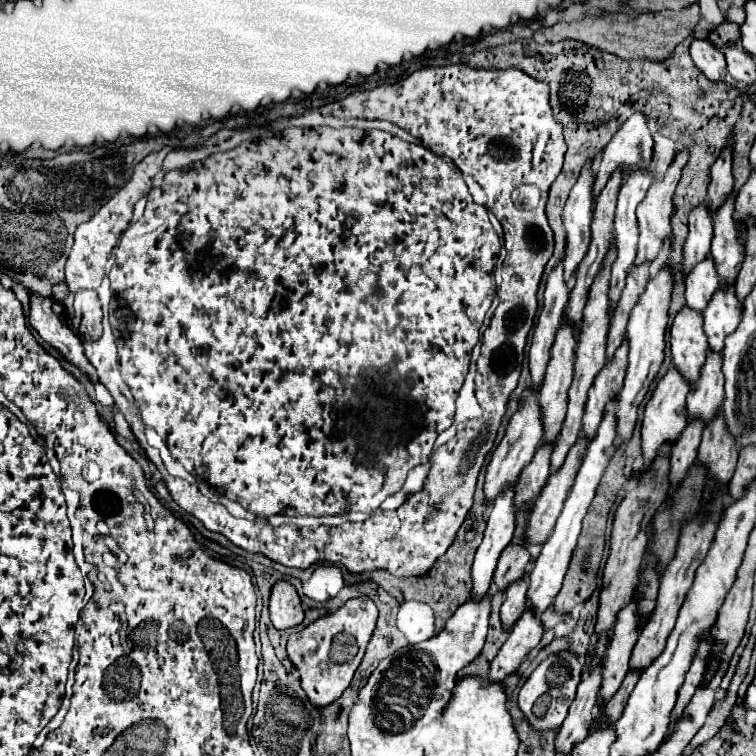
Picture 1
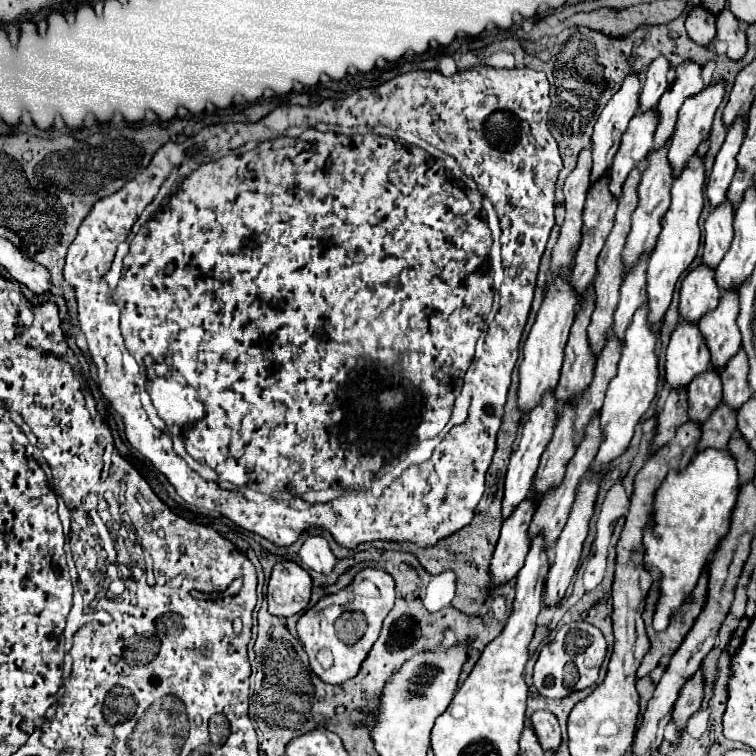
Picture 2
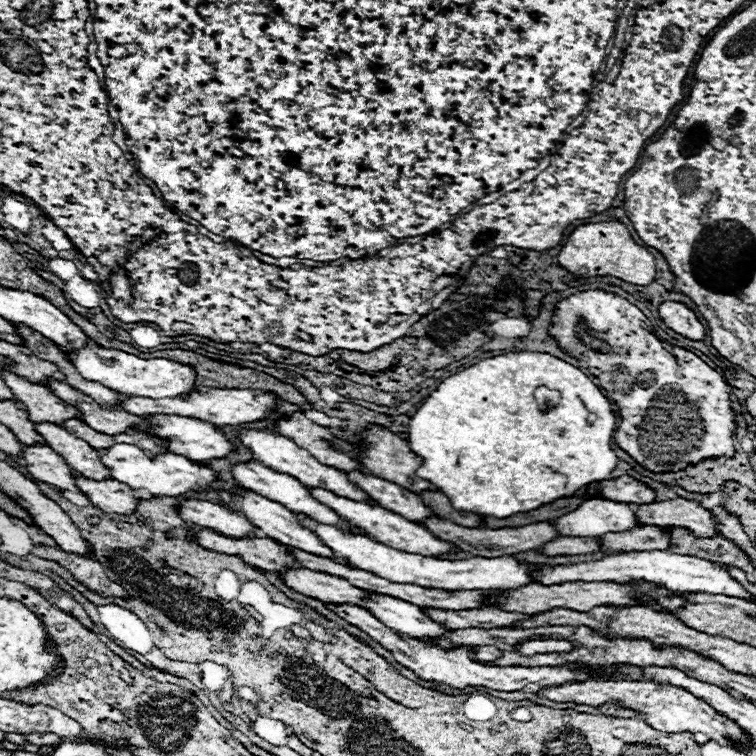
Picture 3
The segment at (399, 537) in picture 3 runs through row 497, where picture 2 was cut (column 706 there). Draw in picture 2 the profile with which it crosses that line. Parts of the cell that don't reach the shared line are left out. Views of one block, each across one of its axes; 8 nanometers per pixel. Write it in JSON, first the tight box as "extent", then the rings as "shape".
{"extent":[700,288,742,368],"shape":[[[736,288],[732,290],[722,290],[720,302],[716,310],[710,310],[700,318],[700,332],[704,334],[710,356],[712,356],[712,366],[724,368],[724,362],[732,358],[742,344],[740,338],[740,328],[736,324],[736,316],[740,312],[740,294]]]}

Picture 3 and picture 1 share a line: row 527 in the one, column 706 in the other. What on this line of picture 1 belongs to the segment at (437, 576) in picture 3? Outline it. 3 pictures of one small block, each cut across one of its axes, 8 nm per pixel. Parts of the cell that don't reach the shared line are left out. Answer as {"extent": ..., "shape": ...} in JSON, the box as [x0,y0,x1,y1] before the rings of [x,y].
{"extent":[704,286,742,352],"shape":[[[720,286],[704,310],[704,330],[710,350],[720,352],[724,348],[724,338],[738,328],[740,318],[742,302],[736,298],[736,286]]]}

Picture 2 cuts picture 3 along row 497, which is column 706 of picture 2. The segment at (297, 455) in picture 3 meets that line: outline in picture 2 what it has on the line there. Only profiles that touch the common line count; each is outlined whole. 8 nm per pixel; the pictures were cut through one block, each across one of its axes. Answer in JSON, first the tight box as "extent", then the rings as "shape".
{"extent":[666,322,710,386],"shape":[[[678,322],[676,330],[672,332],[668,352],[666,352],[666,380],[676,386],[686,386],[692,382],[692,378],[700,372],[704,372],[710,366],[710,350],[704,342],[704,336],[700,334],[700,328],[696,322]]]}

